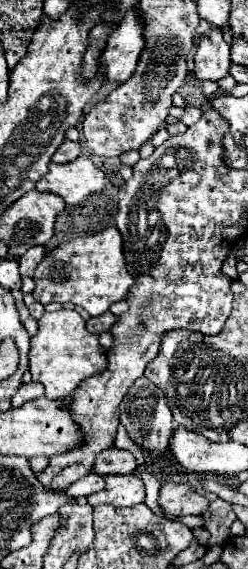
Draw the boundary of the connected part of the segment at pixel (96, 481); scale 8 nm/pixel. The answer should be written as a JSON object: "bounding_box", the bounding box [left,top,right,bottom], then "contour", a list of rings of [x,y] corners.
{"bounding_box":[66,473,106,497],"contour":[[[88,473],[86,477],[82,477],[82,479],[78,479],[76,483],[72,483],[72,485],[66,489],[66,493],[68,493],[68,495],[74,495],[74,497],[80,497],[80,495],[88,497],[88,495],[92,495],[92,493],[96,493],[96,491],[102,491],[104,487],[106,487],[106,483],[104,483],[104,477],[102,477],[102,475]]]}

